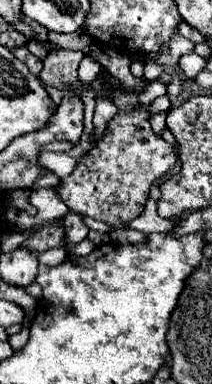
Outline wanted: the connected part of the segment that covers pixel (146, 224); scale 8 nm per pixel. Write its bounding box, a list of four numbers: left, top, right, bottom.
[125,199,180,234]

